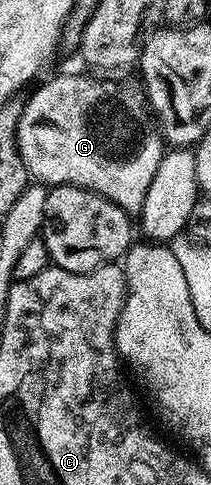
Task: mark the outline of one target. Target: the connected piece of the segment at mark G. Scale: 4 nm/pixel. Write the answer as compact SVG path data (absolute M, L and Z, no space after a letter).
M58 76L55 80L50 80L47 84L36 89L30 96L30 101L22 104L22 117L18 123L18 157L24 162L27 173L35 181L46 186L56 184L76 184L81 188L92 188L96 192L101 192L103 196L117 202L120 207L131 214L141 213L144 206L144 194L148 194L148 186L152 186L152 178L156 178L156 166L160 166L164 155L164 142L160 137L157 127L146 121L146 104L142 101L142 92L138 88L114 88L107 96L98 97L98 88L94 84L89 84L86 80L81 80L78 76Z

